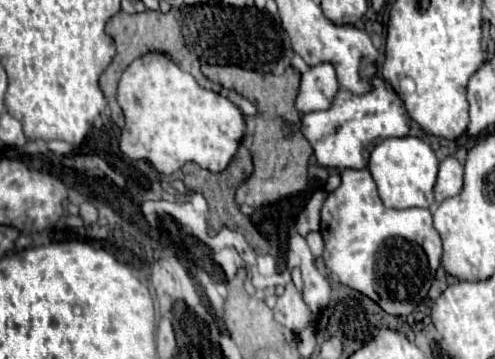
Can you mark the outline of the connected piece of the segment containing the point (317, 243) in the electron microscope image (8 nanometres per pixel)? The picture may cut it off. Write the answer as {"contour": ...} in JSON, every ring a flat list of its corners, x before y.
{"contour":[[308,233,308,235,306,235,306,241,308,241,308,247,310,247,312,255,314,255,314,257,320,257,322,251,324,251,322,235,320,235,320,233]]}

